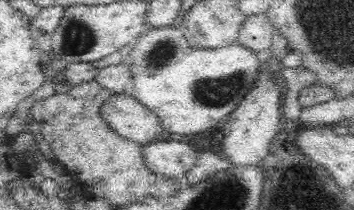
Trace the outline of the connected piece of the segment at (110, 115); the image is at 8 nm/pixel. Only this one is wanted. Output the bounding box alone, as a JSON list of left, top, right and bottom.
[101,92,166,145]

